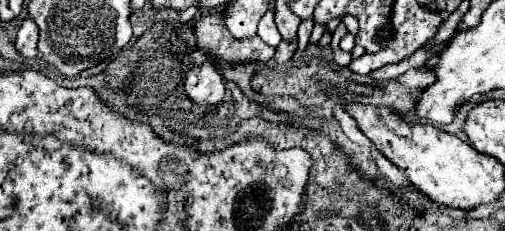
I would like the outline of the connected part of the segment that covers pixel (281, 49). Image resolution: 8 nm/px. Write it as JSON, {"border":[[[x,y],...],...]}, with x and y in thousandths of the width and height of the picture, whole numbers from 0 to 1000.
{"border":[[[556,173],[556,190],[549,199],[549,225],[545,225],[545,268],[549,277],[564,277],[564,260],[576,260],[580,251],[584,216],[588,216],[588,182]]]}

